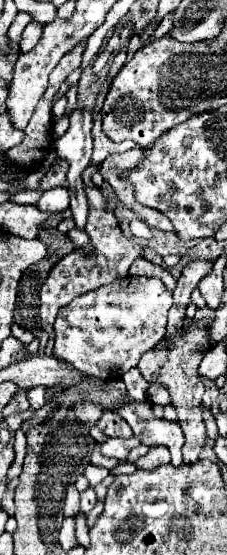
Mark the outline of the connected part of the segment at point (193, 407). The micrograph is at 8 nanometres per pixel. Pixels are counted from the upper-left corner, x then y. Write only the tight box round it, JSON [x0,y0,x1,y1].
[138,322,210,464]

